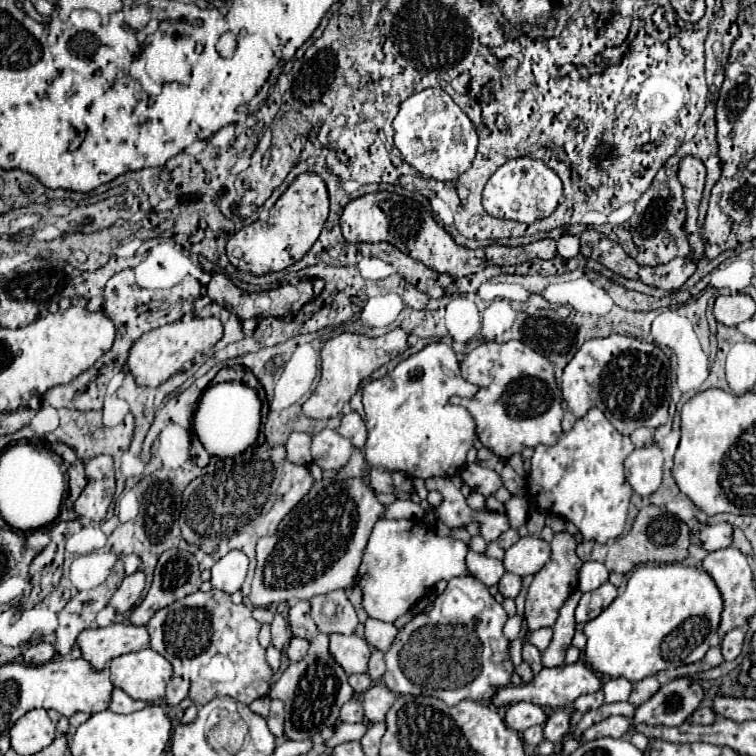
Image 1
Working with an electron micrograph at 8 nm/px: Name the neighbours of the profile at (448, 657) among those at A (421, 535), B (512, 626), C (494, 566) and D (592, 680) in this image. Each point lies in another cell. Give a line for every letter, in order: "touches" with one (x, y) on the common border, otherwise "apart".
A: touches (458, 577)
B: touches (502, 631)
C: touches (479, 580)
D: touches (497, 690)

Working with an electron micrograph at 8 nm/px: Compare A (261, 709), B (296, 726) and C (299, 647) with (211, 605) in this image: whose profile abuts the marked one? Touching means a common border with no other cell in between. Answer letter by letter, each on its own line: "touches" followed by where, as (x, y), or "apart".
A: touches (258, 698)
B: touches (271, 685)
C: apart

